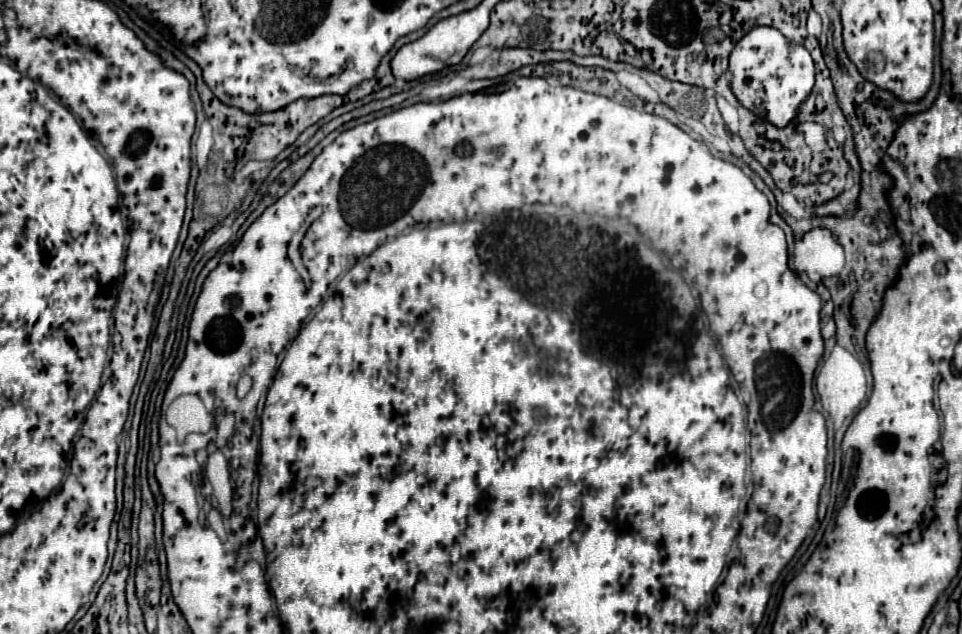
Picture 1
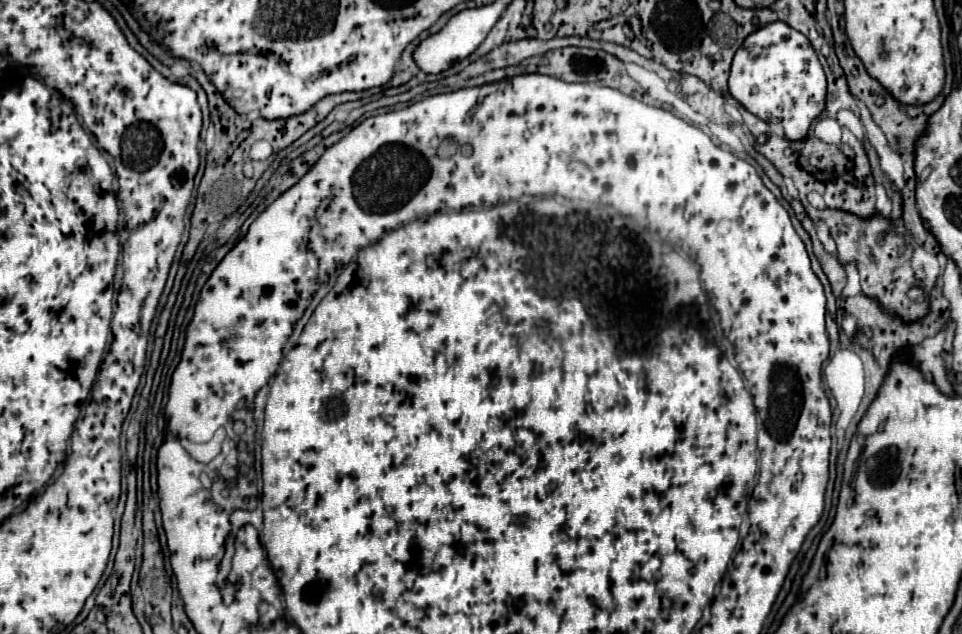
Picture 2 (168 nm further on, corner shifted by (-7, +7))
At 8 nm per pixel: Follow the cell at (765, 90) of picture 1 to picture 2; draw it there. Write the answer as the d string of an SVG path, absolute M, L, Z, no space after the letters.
M774 21L750 33L734 55L730 95L766 123L780 123L788 141L804 141L810 125L826 109L826 77L810 41L790 25Z

